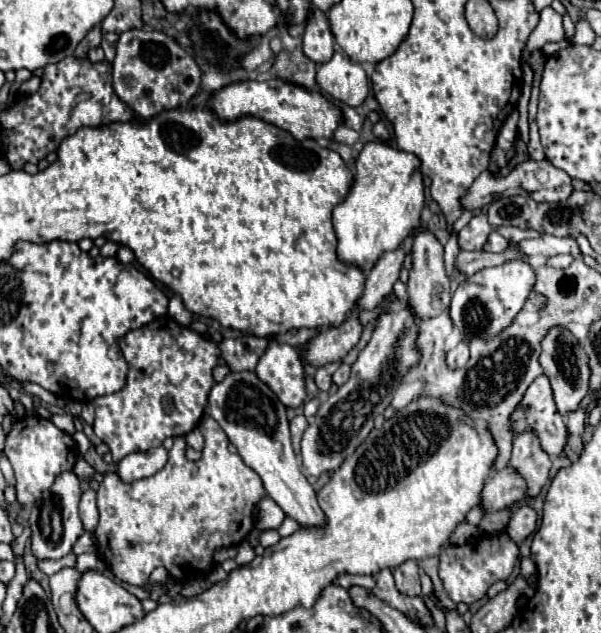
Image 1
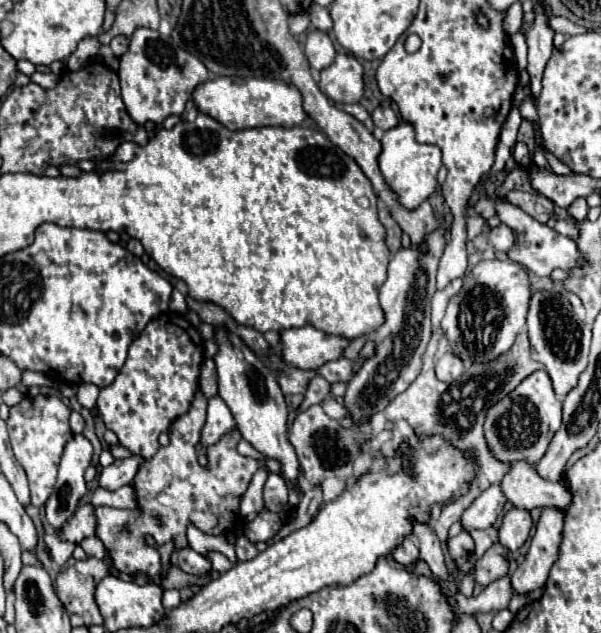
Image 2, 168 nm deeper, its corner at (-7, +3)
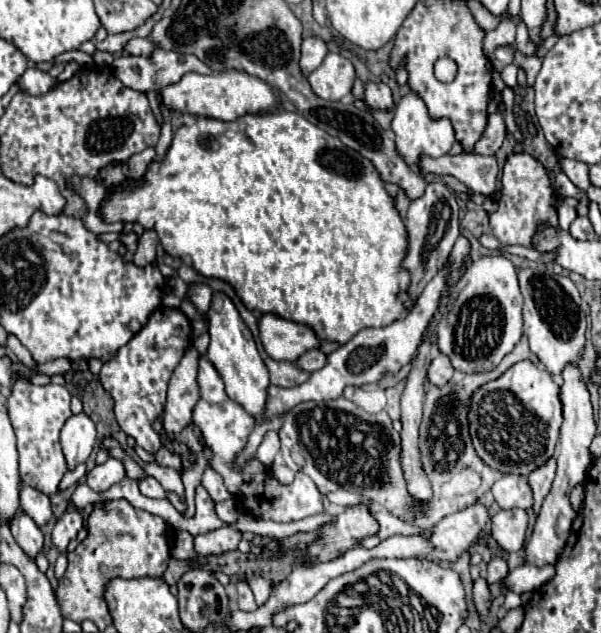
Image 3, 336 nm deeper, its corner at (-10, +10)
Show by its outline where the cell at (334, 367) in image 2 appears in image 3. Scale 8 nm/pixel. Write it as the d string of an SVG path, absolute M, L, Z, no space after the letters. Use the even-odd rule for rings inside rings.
M311 349L311 351L303 353L303 357L299 357L299 359L295 361L295 367L303 369L303 371L307 371L307 373L313 373L313 371L321 369L323 365L325 365L325 353L321 353L321 351L317 351L317 349Z

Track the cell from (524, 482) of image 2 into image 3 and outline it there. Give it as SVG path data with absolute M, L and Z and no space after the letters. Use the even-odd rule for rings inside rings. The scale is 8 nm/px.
M503 475L493 485L493 497L501 509L529 509L533 505L527 477L521 475Z

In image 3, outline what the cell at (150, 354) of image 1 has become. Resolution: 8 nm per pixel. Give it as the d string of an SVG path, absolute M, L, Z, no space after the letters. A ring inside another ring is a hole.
M159 307L143 329L135 333L135 337L115 353L111 361L105 361L99 373L99 379L105 391L111 393L115 399L115 419L119 427L135 437L137 445L143 447L147 453L157 453L161 449L161 437L153 431L151 423L159 419L165 407L167 383L175 367L179 365L185 349L191 345L191 321L179 311L169 307Z

